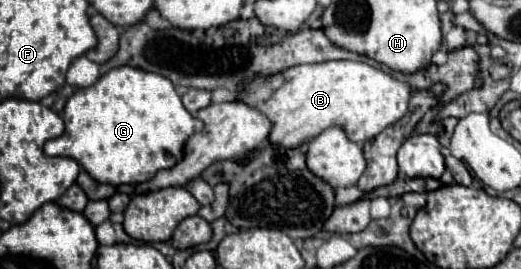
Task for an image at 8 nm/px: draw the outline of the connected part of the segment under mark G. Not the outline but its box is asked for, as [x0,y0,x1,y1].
[44,66,198,184]

